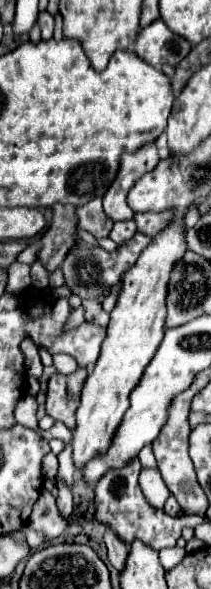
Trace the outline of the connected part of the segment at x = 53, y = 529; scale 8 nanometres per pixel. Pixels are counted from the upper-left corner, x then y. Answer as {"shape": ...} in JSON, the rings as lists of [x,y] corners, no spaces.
{"shape":[[[47,491],[41,492],[32,508],[28,522],[31,529],[47,534],[47,540],[61,536],[69,526],[69,522],[57,507],[56,498]]]}

